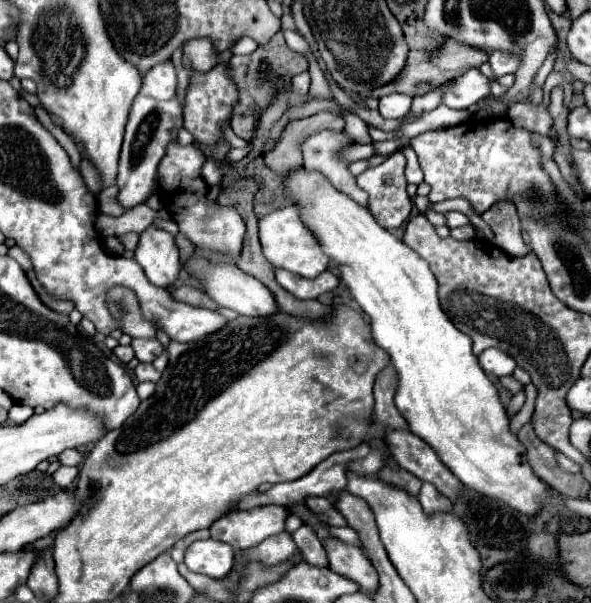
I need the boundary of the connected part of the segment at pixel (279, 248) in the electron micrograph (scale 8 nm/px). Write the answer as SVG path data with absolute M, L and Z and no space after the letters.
M287 205L283 209L271 211L265 217L261 217L259 239L263 245L265 257L271 261L273 267L283 267L305 279L315 279L319 273L327 269L329 257L319 249L319 243L313 239L311 231L307 231L307 227L301 223L299 209L295 209L295 205Z

